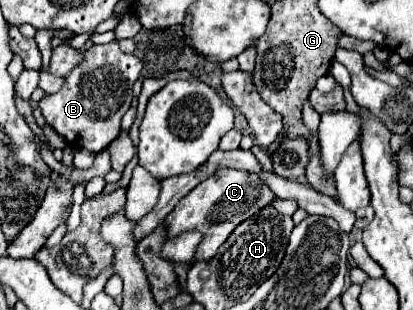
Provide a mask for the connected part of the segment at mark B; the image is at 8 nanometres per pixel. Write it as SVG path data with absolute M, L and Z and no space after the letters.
M115 41L109 45L93 45L85 51L85 61L65 79L63 89L39 101L45 121L53 125L73 149L87 149L91 153L107 149L107 145L119 135L121 117L131 107L133 83L141 69L143 63L133 53L123 53Z

